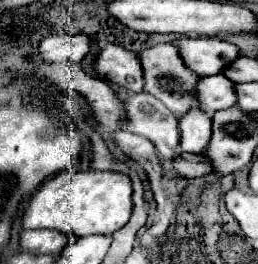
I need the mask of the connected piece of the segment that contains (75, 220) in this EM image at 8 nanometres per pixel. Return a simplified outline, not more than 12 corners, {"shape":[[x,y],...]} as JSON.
{"shape":[[62,171],[32,195],[24,229],[112,235],[132,215],[118,171]]}

